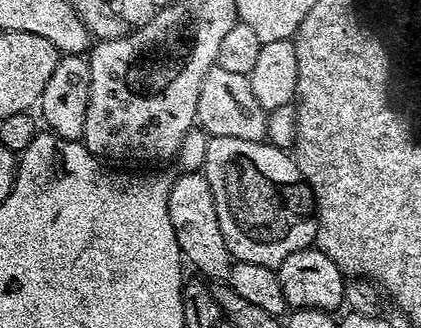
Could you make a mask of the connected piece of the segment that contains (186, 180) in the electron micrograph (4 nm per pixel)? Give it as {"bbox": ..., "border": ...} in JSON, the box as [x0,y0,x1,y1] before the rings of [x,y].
{"bbox":[169,170,235,281],"border":[[[185,170],[180,174],[182,176],[178,180],[174,179],[169,186],[169,213],[181,255],[202,272],[200,275],[206,281],[228,281],[229,271],[235,261],[227,250],[227,242],[223,242],[223,230],[219,230],[219,214],[215,214],[215,194],[211,194],[211,186],[200,171]]]}

